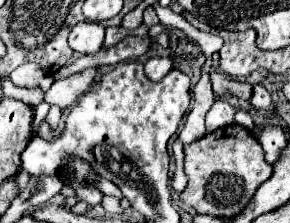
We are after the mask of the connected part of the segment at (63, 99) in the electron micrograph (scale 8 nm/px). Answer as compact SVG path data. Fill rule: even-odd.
M89 68L89 70L83 70L79 74L73 74L69 78L61 78L61 80L55 80L55 84L45 92L45 102L47 104L55 104L59 106L61 110L69 108L71 104L75 104L79 100L79 96L83 92L87 92L87 88L93 84L95 80L95 68Z

